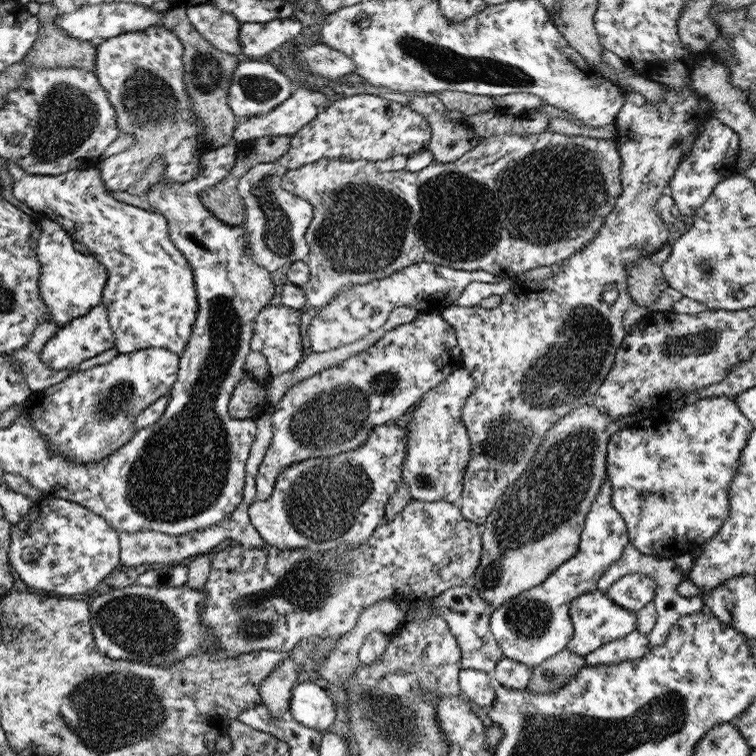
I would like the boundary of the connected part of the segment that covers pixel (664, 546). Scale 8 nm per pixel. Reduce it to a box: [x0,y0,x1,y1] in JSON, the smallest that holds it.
[606,396,753,559]

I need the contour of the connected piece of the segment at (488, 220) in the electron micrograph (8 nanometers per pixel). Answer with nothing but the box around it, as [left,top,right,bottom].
[280,118,622,311]

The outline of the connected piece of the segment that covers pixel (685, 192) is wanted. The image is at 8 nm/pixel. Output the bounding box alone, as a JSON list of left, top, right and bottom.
[667,118,740,218]

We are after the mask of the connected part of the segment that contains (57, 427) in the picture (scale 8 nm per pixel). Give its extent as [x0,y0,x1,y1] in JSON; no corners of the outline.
[31,348,180,464]

